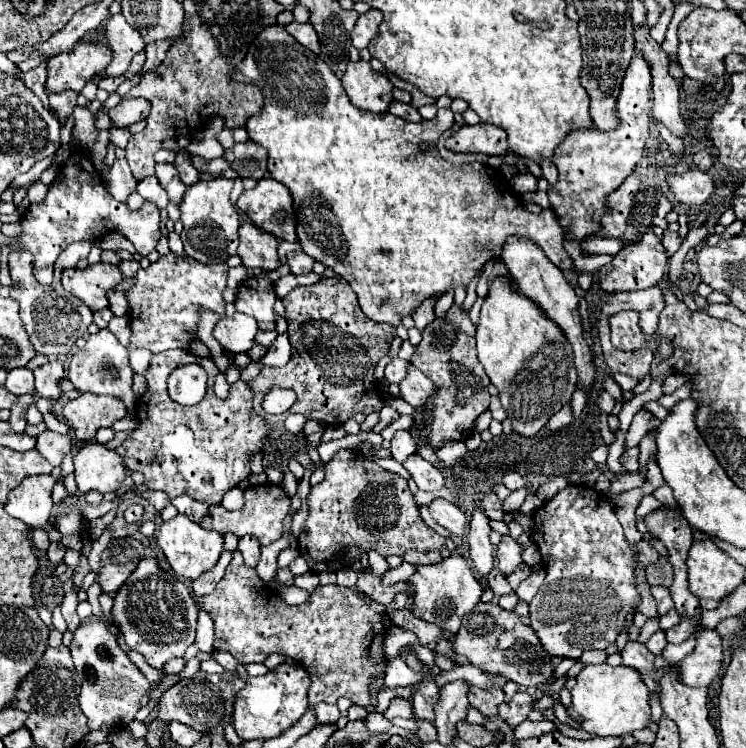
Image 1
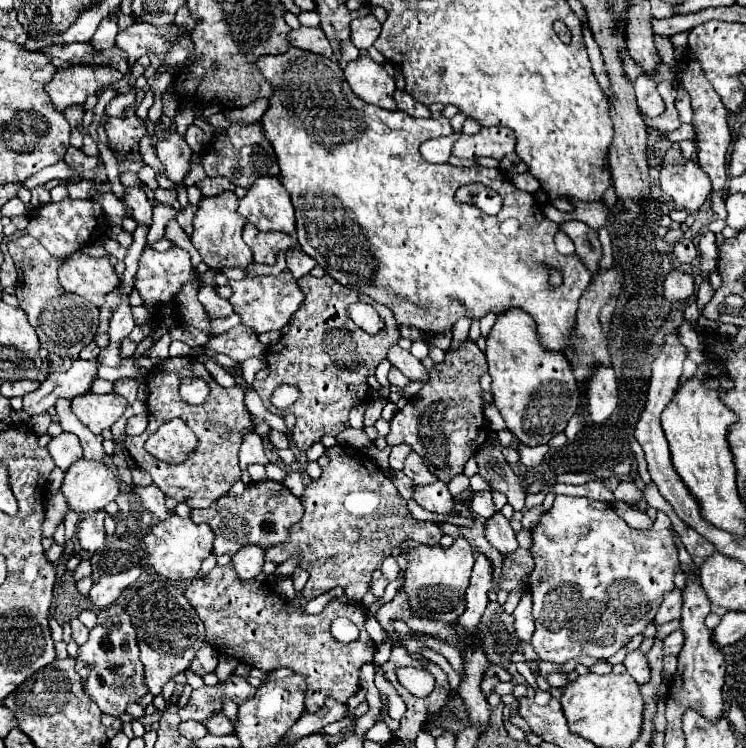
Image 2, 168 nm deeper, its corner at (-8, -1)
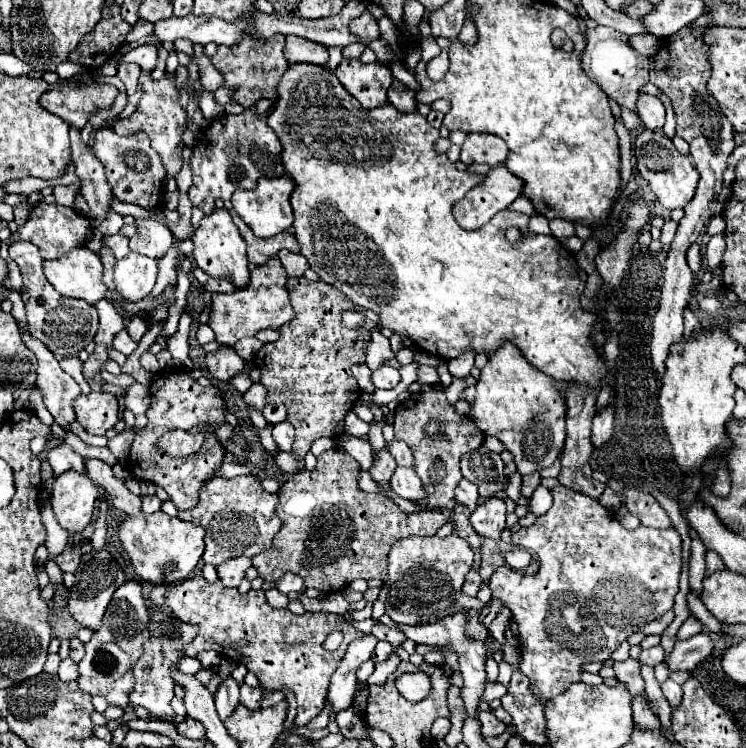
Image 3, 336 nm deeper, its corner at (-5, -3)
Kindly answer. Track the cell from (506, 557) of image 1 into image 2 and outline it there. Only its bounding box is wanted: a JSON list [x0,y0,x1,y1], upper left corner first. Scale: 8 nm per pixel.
[486,514,518,556]

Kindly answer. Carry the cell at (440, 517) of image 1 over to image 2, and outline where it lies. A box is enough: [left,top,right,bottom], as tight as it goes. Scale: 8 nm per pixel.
[414,482,456,516]

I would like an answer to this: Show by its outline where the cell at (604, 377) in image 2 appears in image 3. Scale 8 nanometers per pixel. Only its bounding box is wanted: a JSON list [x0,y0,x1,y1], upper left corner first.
[591,406,613,446]

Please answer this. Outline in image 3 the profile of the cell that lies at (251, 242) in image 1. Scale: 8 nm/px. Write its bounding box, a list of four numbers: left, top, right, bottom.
[231,210,299,266]

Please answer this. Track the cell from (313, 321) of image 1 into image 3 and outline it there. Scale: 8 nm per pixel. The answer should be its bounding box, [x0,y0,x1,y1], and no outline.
[255,276,380,458]

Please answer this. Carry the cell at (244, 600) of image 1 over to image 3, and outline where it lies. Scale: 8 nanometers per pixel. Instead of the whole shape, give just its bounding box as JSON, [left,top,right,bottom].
[167,574,361,726]

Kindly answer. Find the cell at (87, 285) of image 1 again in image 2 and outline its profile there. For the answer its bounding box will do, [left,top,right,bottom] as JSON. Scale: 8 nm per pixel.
[58,254,120,306]

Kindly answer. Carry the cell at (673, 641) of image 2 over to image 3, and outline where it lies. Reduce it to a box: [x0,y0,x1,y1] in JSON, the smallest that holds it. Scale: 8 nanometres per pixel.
[639,646,665,666]

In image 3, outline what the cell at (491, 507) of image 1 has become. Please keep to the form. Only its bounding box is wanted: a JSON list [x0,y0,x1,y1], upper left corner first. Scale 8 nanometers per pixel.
[455,478,479,510]

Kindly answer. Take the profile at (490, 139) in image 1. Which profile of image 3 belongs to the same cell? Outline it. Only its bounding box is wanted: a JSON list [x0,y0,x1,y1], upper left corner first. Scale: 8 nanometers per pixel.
[461,134,507,166]

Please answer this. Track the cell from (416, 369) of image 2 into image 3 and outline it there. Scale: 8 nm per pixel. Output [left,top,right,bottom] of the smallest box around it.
[365,330,393,371]

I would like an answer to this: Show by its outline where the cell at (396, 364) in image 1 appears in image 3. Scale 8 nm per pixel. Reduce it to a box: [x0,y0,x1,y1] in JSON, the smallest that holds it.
[371,366,401,390]

